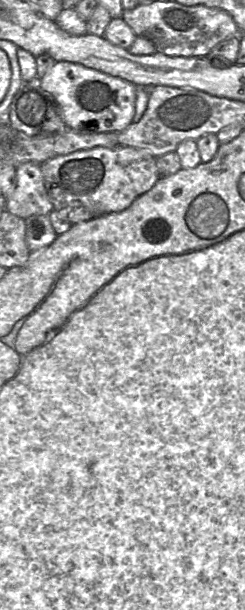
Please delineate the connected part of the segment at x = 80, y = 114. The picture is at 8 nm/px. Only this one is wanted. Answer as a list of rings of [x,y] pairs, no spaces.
[[[67,61],[55,62],[38,81],[53,97],[68,129],[82,134],[120,132],[132,123],[136,85],[131,82]]]

